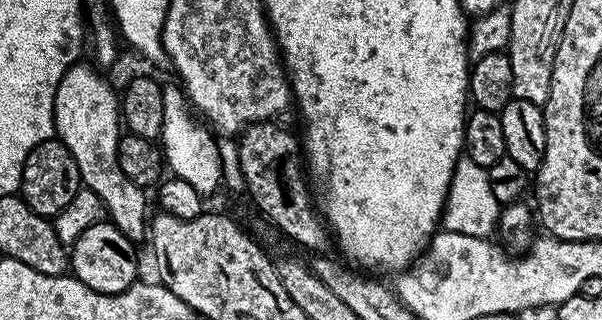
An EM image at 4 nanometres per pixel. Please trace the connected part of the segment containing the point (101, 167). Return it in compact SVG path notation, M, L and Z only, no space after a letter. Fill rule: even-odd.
M77 62L66 70L54 98L56 115L54 117L55 135L68 147L74 162L78 162L80 183L89 188L100 203L104 205L111 223L121 232L133 234L145 227L144 194L145 189L135 184L119 165L119 142L122 137L122 117L120 115L120 96L99 76L91 63Z

